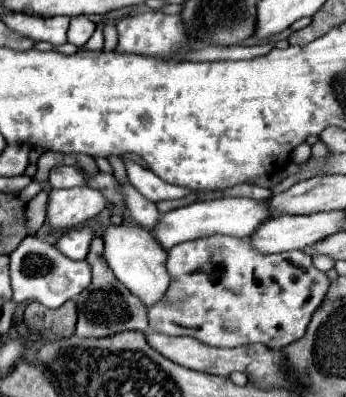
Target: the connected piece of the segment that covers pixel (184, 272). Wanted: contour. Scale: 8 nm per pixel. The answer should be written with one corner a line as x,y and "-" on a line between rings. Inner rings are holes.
211,234
175,246
169,250
167,272
171,276
171,286
161,302
149,306
149,330
169,336
191,336
211,346
241,346
259,342
267,348
279,350
305,334
313,312
319,308
329,288
327,274
319,272
305,252
291,250
263,256
241,238
225,234

